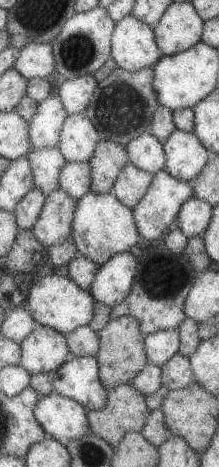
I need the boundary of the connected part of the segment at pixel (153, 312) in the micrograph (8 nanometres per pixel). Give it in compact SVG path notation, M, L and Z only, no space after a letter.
M138 235L138 241L128 249L128 252L136 259L134 260L136 261L136 271L134 279L132 280L132 287L130 287L128 295L120 301L119 304L110 308L109 316L111 319L122 316L133 317L133 319L137 321L139 331L143 336L160 330L174 330L182 323L182 320L185 318L183 312L184 298L192 282L195 280L194 269L190 263L188 263L184 252L177 254L170 253L170 251L164 247L163 239L163 235L160 235L155 241L148 241Z

